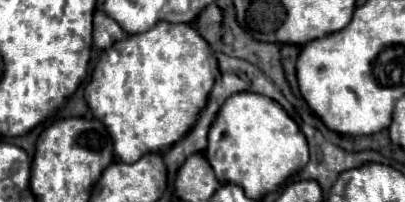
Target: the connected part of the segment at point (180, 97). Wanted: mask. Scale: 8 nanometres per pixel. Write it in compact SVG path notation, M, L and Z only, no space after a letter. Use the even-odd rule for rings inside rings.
M160 21L154 29L128 35L120 43L104 49L90 83L86 85L86 101L96 119L100 119L114 141L114 155L124 163L134 163L146 153L160 153L184 137L196 123L200 109L206 105L208 93L221 73L218 62L206 39L186 23Z

